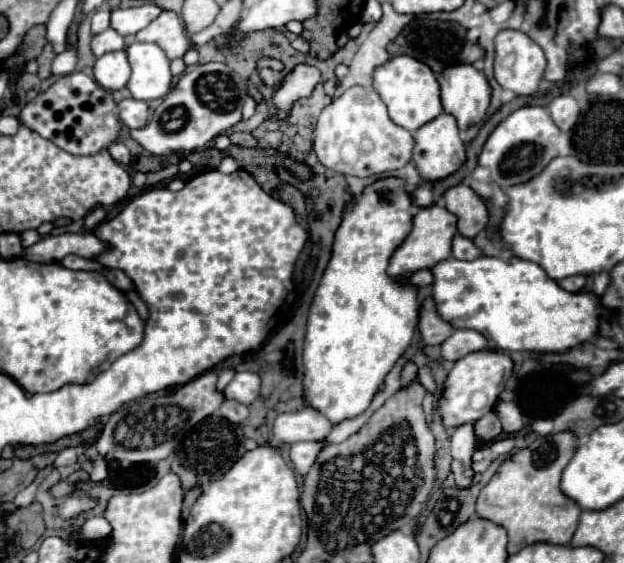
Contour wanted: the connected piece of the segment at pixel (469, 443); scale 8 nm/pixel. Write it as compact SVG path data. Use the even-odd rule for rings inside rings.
M459 426L453 436L451 436L451 456L455 460L459 460L465 466L465 476L473 478L475 472L471 468L473 464L473 452L477 448L477 436L473 426Z

